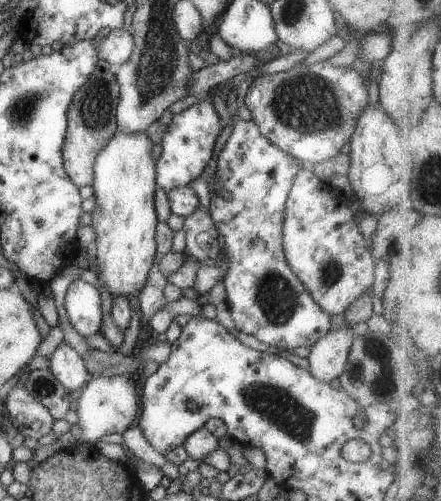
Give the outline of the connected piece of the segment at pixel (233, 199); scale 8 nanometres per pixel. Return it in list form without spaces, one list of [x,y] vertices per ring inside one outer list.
[[[236,118],[235,122],[232,122],[232,130],[230,130],[230,136],[226,138],[224,146],[222,146],[222,151],[218,156],[218,161],[216,162],[216,170],[214,176],[216,176],[216,186],[222,188],[222,192],[226,193],[224,195],[211,193],[210,196],[210,206],[208,208],[210,217],[214,222],[214,227],[216,227],[218,234],[222,235],[224,239],[224,256],[228,260],[228,268],[224,272],[224,277],[222,278],[222,284],[224,285],[224,291],[226,291],[226,297],[224,298],[228,310],[230,310],[230,318],[234,323],[234,328],[236,331],[240,331],[244,334],[253,336],[256,340],[264,343],[268,346],[276,346],[279,349],[286,349],[291,351],[298,347],[311,347],[318,338],[327,334],[330,330],[330,314],[327,314],[314,302],[309,293],[304,289],[304,286],[298,281],[298,278],[288,268],[281,251],[281,233],[282,233],[282,220],[284,218],[284,208],[285,201],[290,191],[292,180],[297,172],[304,165],[301,161],[296,158],[281,152],[278,148],[275,148],[270,142],[266,141],[266,138],[262,137],[262,134],[258,131],[258,128],[251,121],[242,121]]]

